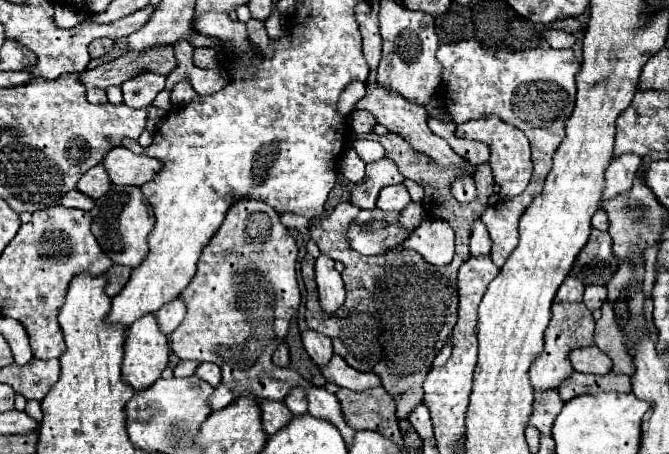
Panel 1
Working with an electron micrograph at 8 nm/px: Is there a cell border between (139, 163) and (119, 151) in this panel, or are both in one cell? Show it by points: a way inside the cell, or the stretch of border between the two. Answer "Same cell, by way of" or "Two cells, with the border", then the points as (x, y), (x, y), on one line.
Same cell, by way of (129, 161)

